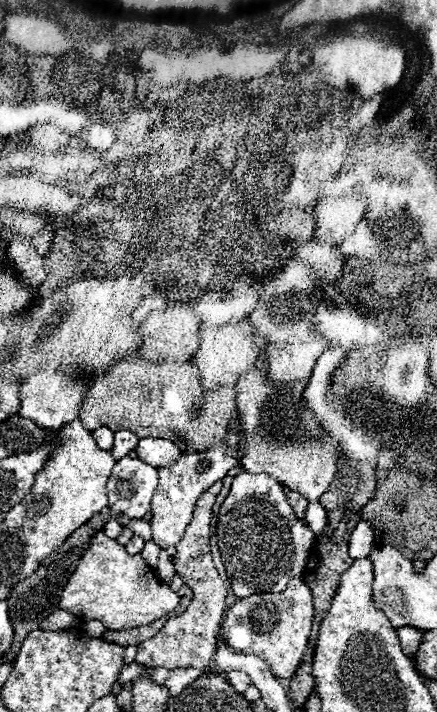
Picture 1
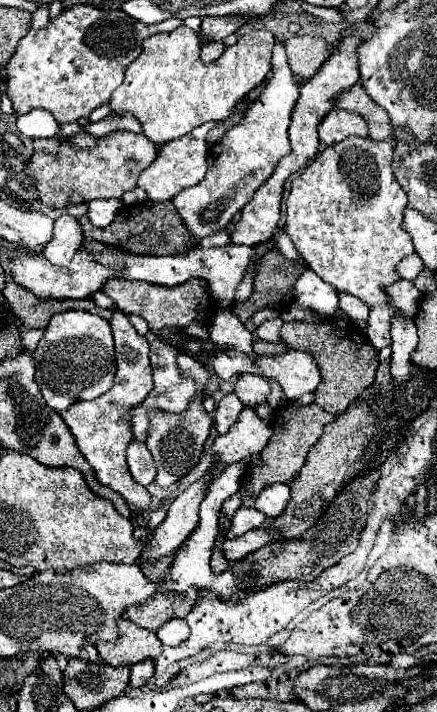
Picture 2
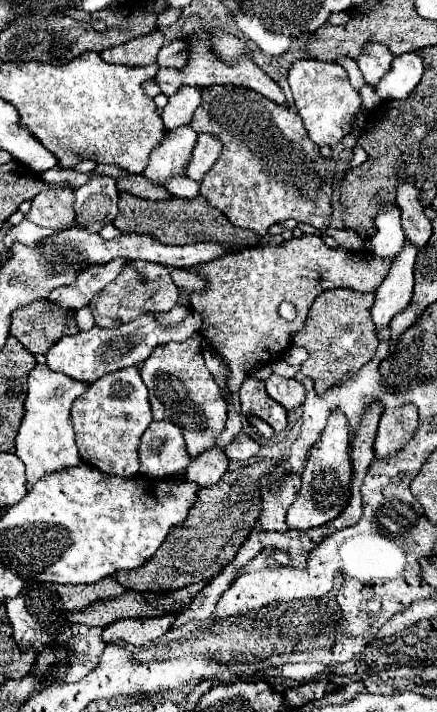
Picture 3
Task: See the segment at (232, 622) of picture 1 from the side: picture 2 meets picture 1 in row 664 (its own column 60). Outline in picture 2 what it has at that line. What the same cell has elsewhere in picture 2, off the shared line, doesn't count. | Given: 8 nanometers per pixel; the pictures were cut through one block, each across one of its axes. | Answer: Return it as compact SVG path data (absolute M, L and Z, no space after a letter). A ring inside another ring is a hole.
M78 252L76 258L70 262L70 266L66 268L58 268L50 262L46 262L46 258L42 258L42 254L18 254L10 268L12 268L12 276L14 282L18 282L20 286L26 286L28 290L34 290L34 294L38 294L38 298L58 298L58 300L78 300L78 298L88 298L90 294L94 294L96 290L100 290L100 286L114 278L114 272L102 264L94 264L94 258L90 258L90 254L86 252Z

